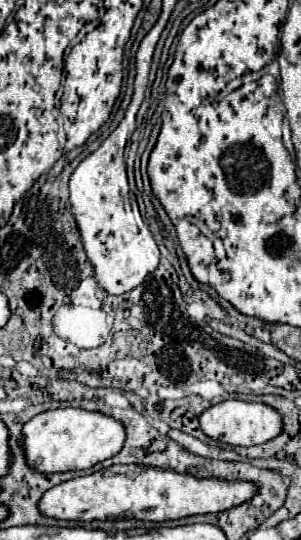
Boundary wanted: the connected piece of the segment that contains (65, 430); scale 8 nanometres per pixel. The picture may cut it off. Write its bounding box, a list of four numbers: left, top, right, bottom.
[21,409,125,473]

